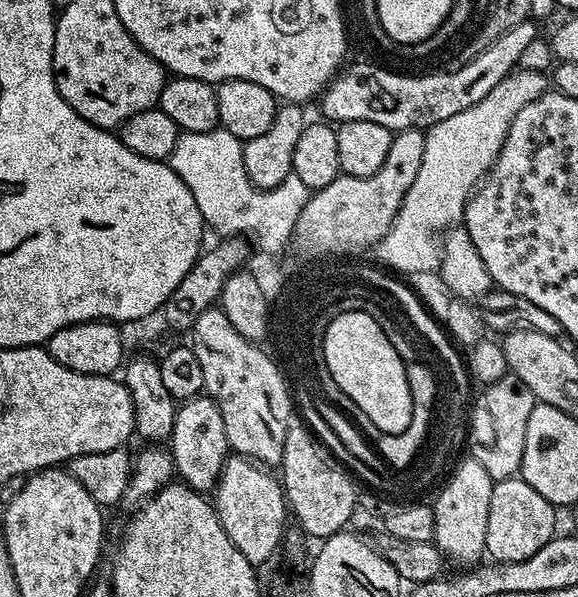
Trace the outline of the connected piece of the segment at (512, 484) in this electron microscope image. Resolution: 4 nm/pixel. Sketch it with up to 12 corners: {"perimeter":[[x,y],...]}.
{"perimeter":[[525,480],[495,481],[487,555],[530,558],[557,535],[557,505]]}

